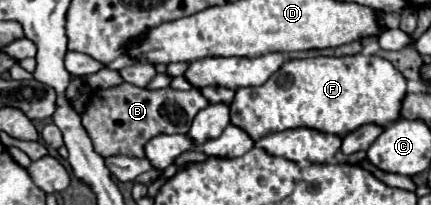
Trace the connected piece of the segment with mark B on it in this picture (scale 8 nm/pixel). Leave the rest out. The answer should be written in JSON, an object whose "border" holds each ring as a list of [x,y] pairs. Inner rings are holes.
{"border":[[[122,83],[118,87],[94,91],[84,107],[82,123],[94,143],[94,151],[100,153],[102,157],[120,153],[142,159],[142,149],[148,143],[148,139],[160,133],[168,133],[168,135],[186,133],[196,113],[206,105],[208,101],[204,99],[204,95],[200,95],[198,89],[174,91],[166,87],[158,91],[148,91],[132,83]]]}

